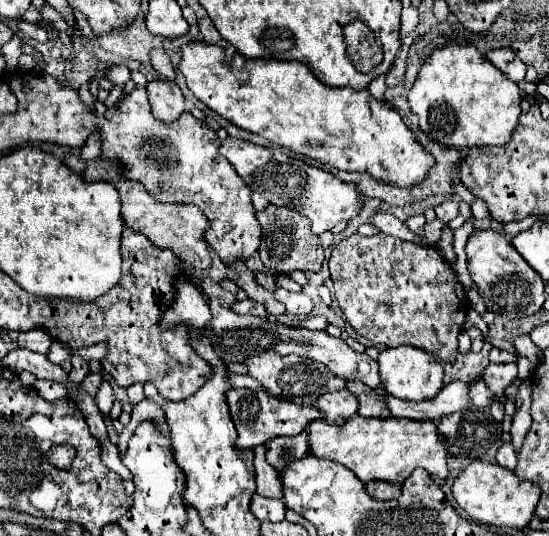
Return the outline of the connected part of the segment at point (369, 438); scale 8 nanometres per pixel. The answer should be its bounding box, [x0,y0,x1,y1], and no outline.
[308,415,448,485]

